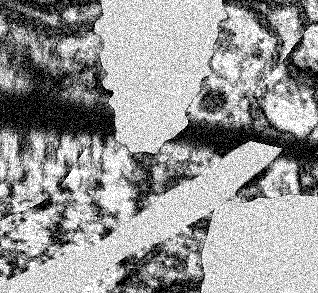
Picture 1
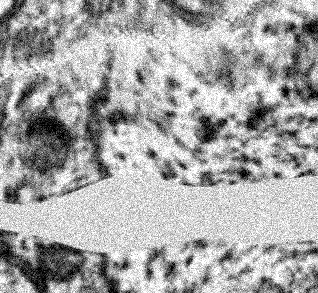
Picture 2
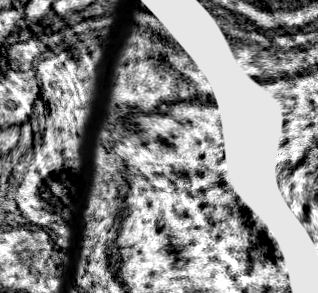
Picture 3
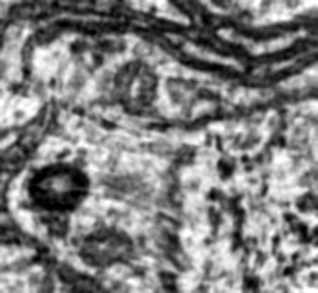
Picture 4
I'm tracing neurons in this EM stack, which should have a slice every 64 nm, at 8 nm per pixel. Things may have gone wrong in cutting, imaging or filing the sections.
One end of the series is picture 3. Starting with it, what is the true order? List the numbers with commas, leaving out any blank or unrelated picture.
3, 4, 1, 2

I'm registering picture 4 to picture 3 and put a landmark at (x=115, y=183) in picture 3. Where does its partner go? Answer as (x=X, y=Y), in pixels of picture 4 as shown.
(x=172, y=212)

